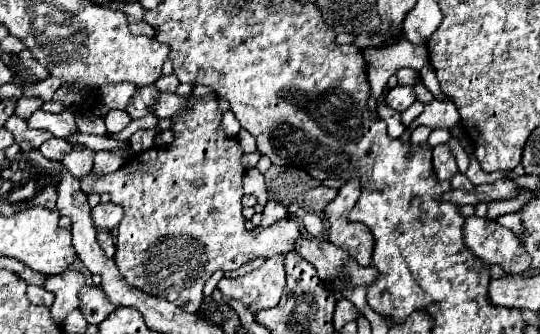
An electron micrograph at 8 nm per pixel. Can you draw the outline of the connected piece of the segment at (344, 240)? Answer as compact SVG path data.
M357 179L347 181L339 189L337 197L325 207L325 217L329 221L329 241L337 247L345 247L349 257L359 265L369 265L375 239L363 223L349 221L349 211L355 207L359 195L361 185Z

